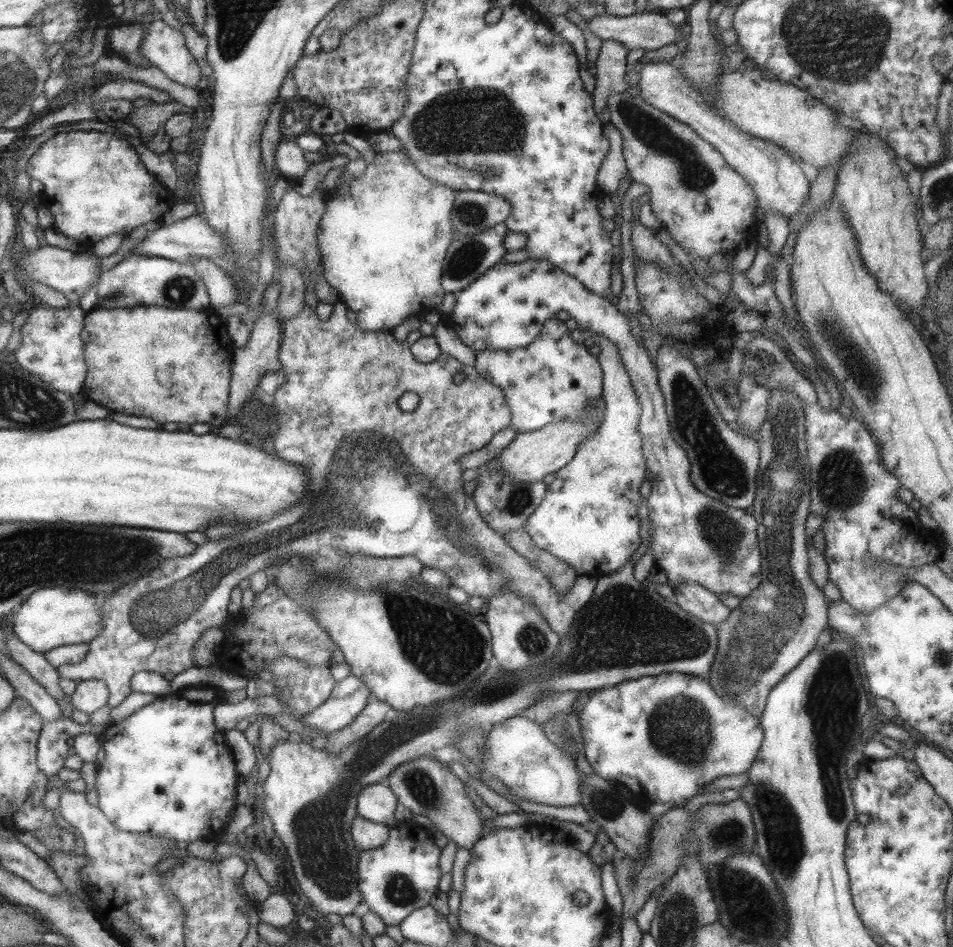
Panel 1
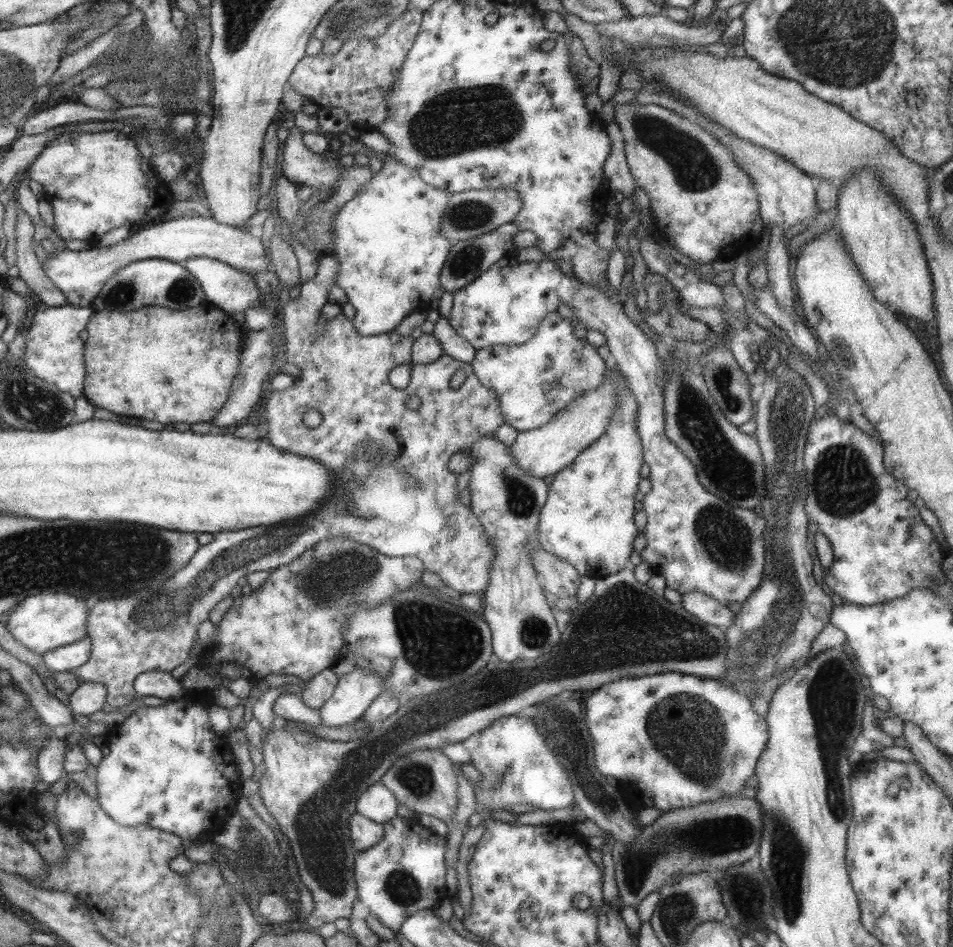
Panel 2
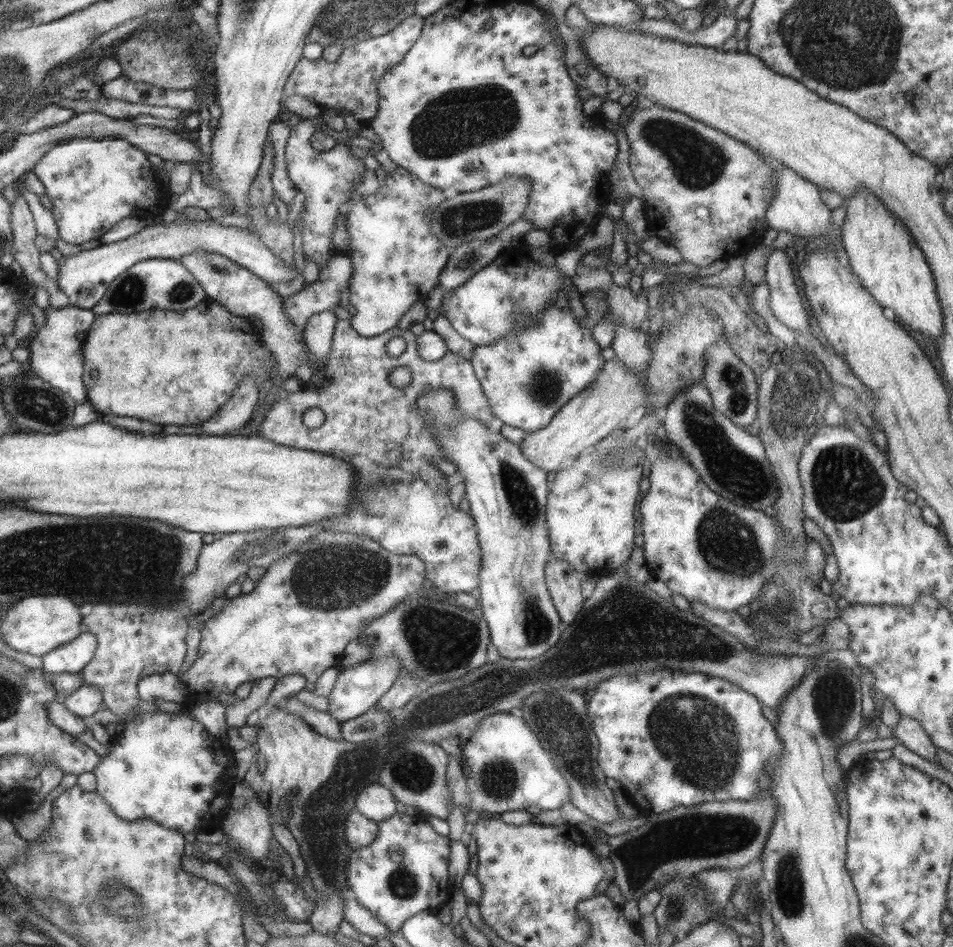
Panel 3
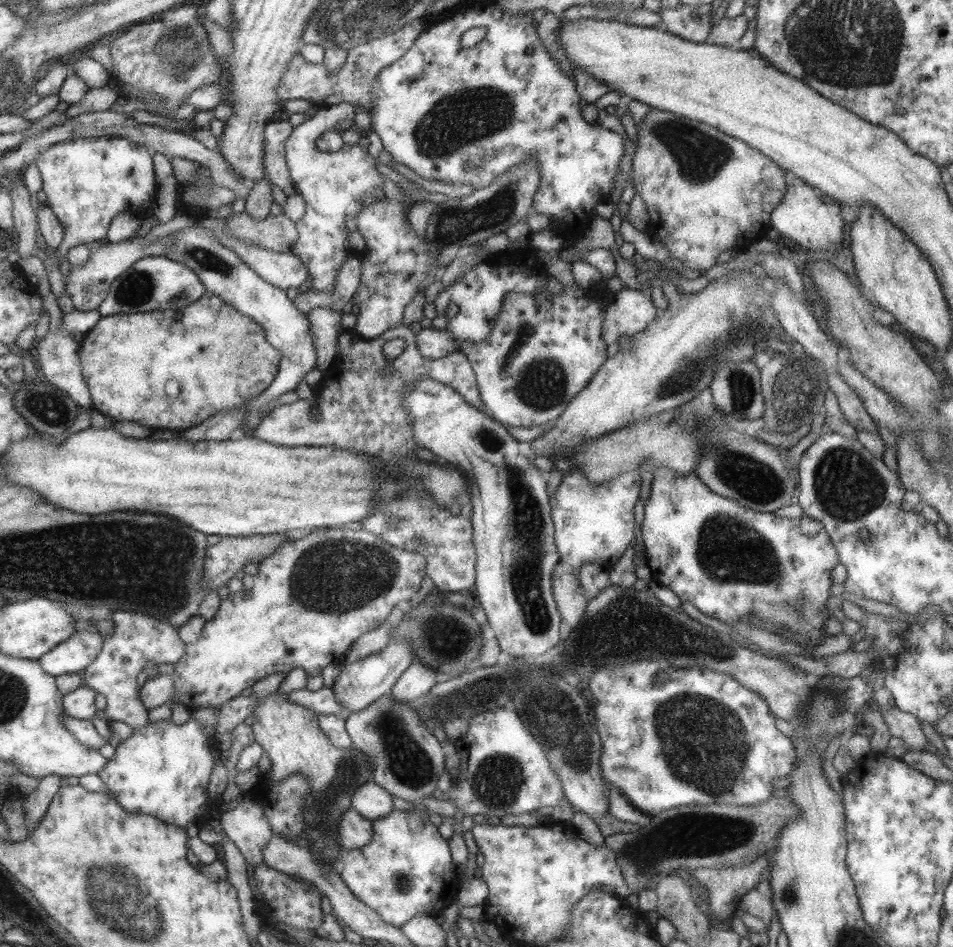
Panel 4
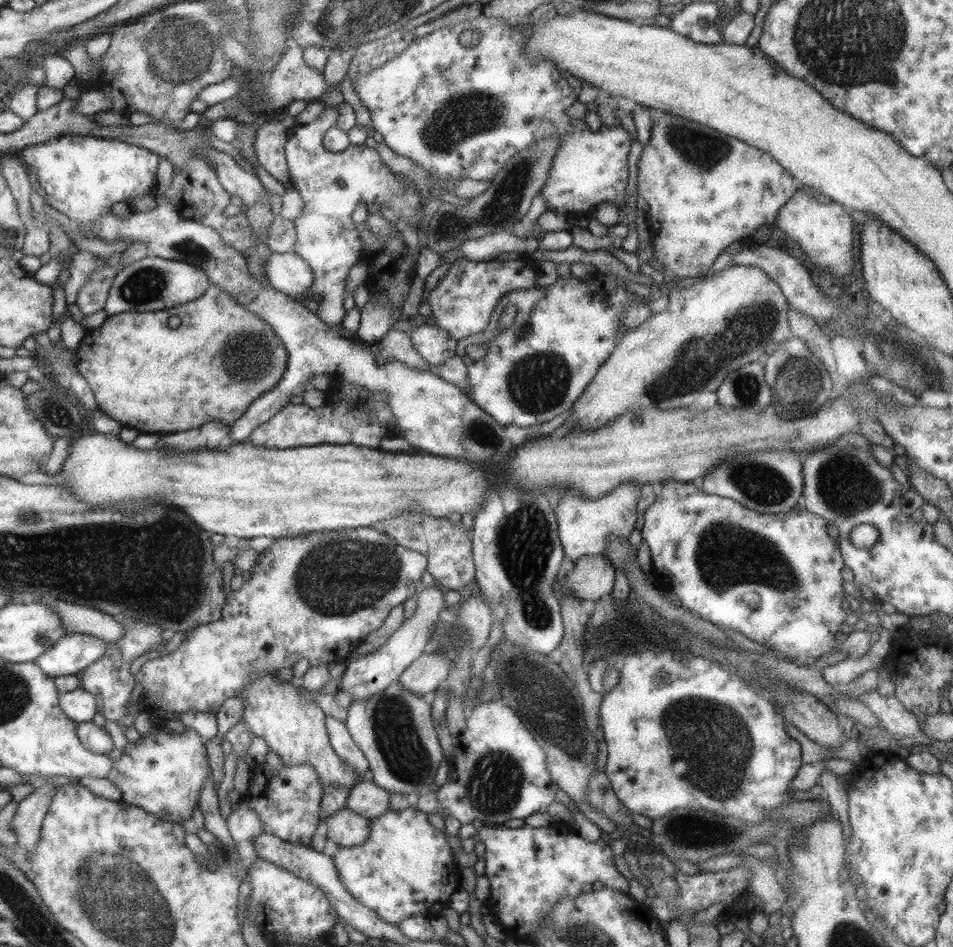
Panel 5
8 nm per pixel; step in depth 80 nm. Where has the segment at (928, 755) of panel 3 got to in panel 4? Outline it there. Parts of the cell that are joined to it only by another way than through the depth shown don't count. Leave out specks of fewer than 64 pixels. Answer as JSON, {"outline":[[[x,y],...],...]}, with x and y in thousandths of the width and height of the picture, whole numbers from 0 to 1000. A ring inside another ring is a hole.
{"outline":[[[916,739],[913,740],[918,750],[924,751],[927,762],[929,762],[934,777],[939,779],[945,779],[948,786],[955,790],[956,793],[969,793],[973,780],[966,772],[966,765],[960,756],[953,754],[952,752],[945,752],[940,746],[934,746],[934,748],[925,748],[921,746]]]}

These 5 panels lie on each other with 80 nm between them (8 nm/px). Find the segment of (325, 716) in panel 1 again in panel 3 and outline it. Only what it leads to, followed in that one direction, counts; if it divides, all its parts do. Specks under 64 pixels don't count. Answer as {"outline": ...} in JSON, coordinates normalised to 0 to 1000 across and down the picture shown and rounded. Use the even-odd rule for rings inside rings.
{"outline":[[[402,694],[391,698],[382,698],[373,703],[361,704],[353,714],[350,725],[344,735],[343,752],[349,759],[358,762],[368,760],[382,754],[387,747],[406,731],[406,728],[414,720],[420,710],[419,696],[417,694]]]}

